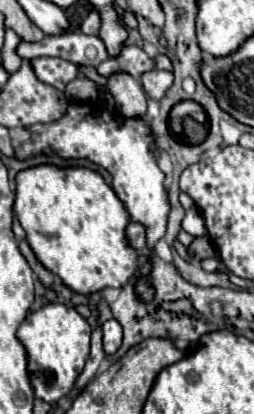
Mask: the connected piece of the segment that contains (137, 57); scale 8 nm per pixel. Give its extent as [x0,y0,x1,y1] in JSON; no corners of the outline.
[96,47,154,79]

